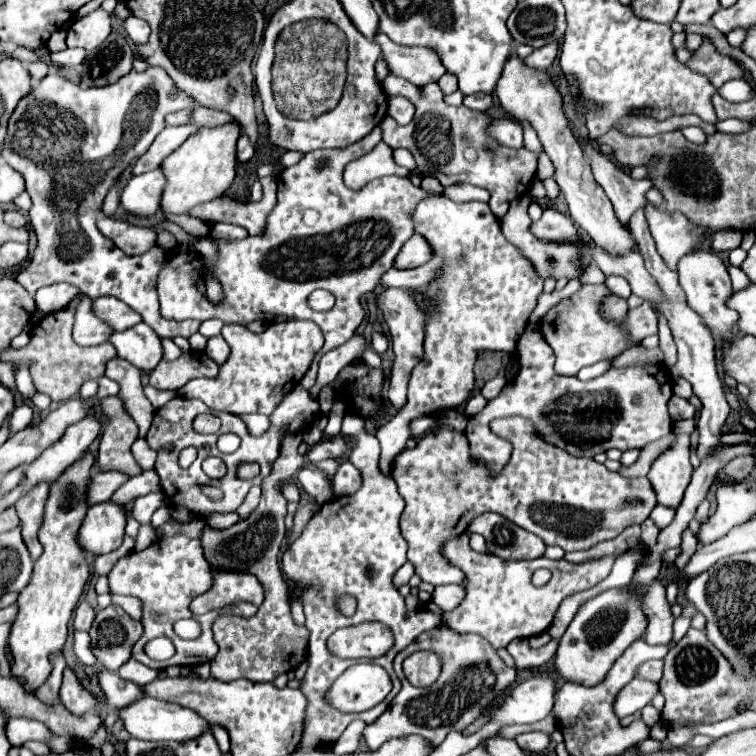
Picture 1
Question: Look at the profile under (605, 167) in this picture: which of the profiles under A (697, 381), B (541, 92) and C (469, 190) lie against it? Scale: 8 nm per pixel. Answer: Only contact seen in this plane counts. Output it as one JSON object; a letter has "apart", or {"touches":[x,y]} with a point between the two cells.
{"A":{"touches":[633,214]},"B":{"touches":[601,186]},"C":"apart"}

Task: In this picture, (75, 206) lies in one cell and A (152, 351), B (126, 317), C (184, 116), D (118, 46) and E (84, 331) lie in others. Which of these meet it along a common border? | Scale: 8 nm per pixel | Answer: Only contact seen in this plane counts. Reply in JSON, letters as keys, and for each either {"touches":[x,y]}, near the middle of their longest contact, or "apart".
{"A":{"touches":[153,329]},"B":{"touches":[122,301]},"C":{"touches":[175,112]},"D":{"touches":[117,80]},"E":{"touches":[87,295]}}

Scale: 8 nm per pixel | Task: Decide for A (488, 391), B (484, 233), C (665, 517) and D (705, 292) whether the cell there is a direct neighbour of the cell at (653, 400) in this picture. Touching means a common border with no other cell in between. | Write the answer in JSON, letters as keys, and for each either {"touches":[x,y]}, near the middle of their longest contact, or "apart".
{"A":{"touches":[500,391]},"B":{"touches":[521,335]},"C":"apart","D":"apart"}

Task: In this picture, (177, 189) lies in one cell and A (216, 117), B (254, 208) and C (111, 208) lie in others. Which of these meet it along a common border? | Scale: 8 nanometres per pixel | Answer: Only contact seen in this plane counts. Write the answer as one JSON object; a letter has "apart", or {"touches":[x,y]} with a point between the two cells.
{"A":{"touches":[220,125]},"B":{"touches":[205,202]},"C":"apart"}

